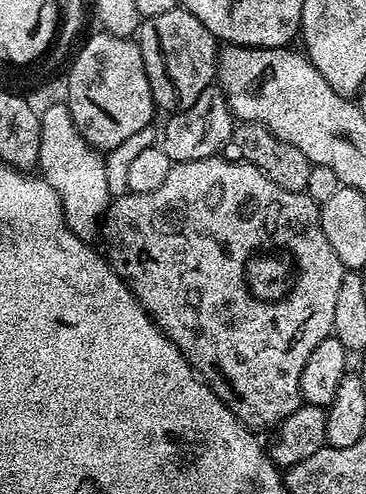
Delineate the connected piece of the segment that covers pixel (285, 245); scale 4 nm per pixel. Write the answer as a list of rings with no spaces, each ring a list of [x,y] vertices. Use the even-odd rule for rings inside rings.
[[[216,156],[214,158],[202,158],[201,160],[193,160],[192,162],[177,162],[169,168],[169,176],[165,176],[165,180],[159,187],[153,188],[153,192],[137,192],[126,193],[116,197],[114,201],[107,207],[107,213],[101,219],[101,238],[107,241],[106,257],[112,266],[115,267],[115,273],[127,283],[127,287],[135,295],[136,300],[142,304],[143,309],[147,311],[147,315],[151,317],[152,322],[170,338],[172,344],[178,348],[182,354],[187,357],[187,363],[195,367],[200,375],[208,376],[212,374],[215,378],[223,378],[223,382],[227,385],[227,394],[225,393],[225,401],[234,412],[236,418],[242,425],[250,428],[252,431],[260,432],[268,426],[274,428],[280,422],[284,422],[295,409],[301,405],[301,395],[299,393],[299,381],[301,380],[301,372],[305,368],[305,360],[309,360],[309,356],[313,352],[313,348],[317,348],[317,344],[321,344],[321,340],[332,337],[331,329],[333,328],[333,308],[337,301],[337,291],[341,289],[341,276],[343,275],[344,266],[341,260],[337,260],[337,252],[333,252],[333,248],[329,248],[329,240],[325,240],[325,232],[321,228],[321,220],[319,219],[320,203],[316,202],[310,194],[304,192],[289,192],[285,188],[281,188],[277,184],[273,184],[273,180],[269,180],[264,176],[253,164],[244,162],[230,162],[227,158]]]

